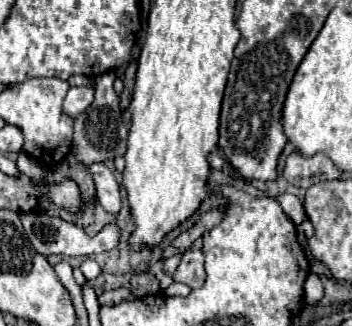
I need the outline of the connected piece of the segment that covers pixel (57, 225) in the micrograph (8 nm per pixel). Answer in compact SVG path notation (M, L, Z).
M20 213L20 221L24 225L26 237L32 243L32 247L36 249L36 253L48 257L48 255L64 255L64 257L76 257L76 255L96 255L96 253L104 253L104 251L112 251L118 247L120 243L120 228L115 224L104 227L96 237L88 237L84 233L84 229L60 219L60 217L50 217L44 213Z

